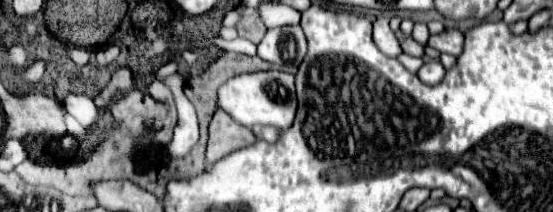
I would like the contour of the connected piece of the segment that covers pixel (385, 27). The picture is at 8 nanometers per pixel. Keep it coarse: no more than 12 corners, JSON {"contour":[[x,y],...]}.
{"contour":[[389,19],[373,23],[373,41],[389,57],[401,53]]}

